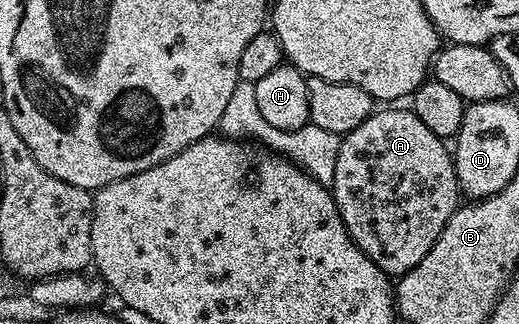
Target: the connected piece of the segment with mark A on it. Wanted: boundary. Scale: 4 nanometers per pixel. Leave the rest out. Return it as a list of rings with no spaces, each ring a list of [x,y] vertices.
[[[384,106],[381,112],[373,111],[362,126],[354,126],[354,130],[343,136],[330,185],[350,238],[392,278],[403,276],[430,254],[430,246],[438,242],[438,234],[442,234],[462,200],[456,161],[449,145],[447,148],[444,145],[447,143],[435,136],[415,112],[400,107],[404,106]]]

